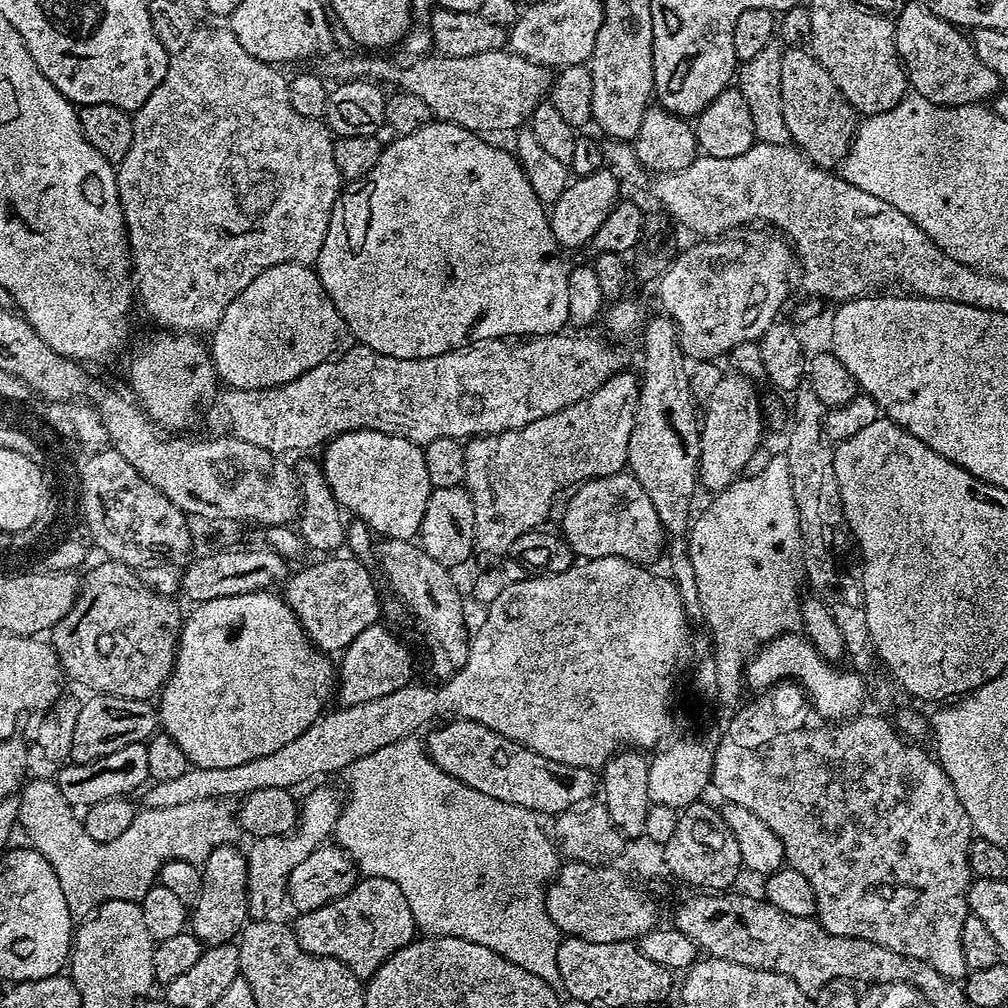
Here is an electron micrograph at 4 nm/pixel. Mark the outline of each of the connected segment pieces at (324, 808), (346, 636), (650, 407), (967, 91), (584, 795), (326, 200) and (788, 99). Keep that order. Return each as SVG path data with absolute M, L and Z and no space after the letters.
M316 788L308 797L304 804L299 805L299 820L296 828L287 836L262 837L253 839L252 845L246 848L246 859L248 861L248 877L246 886L248 887L248 915L252 920L266 920L273 915L272 912L286 900L288 891L288 879L290 870L298 866L298 862L303 862L305 858L310 858L310 854L315 848L321 847L324 840L333 835L336 831L336 820L340 817L342 807L341 797L336 797L328 788Z
M324 558L321 564L312 564L301 572L293 571L282 588L282 599L296 616L304 635L325 654L343 652L362 630L382 616L382 599L376 594L376 584L365 565L355 558L334 559L338 558Z
M663 318L664 320L652 320L648 324L648 333L644 336L644 376L642 372L642 383L640 386L640 405L636 407L636 417L634 418L634 430L630 430L630 446L628 447L628 462L627 467L630 472L636 476L638 482L641 483L642 490L649 495L651 502L653 502L654 510L657 511L658 518L661 520L661 526L665 533L670 537L666 544L666 559L668 564L672 567L670 573L671 579L674 581L676 588L680 591L680 597L684 603L685 608L689 613L696 614L700 610L700 599L698 598L698 582L694 574L694 566L688 560L688 541L686 537L690 532L690 517L692 512L692 499L696 496L696 488L698 489L698 477L700 475L700 424L698 423L698 407L697 401L692 394L692 377L690 375L690 368L687 368L686 357L684 351L680 349L680 334L676 330L675 324L671 319Z
M912 2L905 8L903 5L894 23L896 25L896 49L900 55L900 61L904 64L904 70L908 73L911 91L915 95L935 104L943 104L945 108L956 108L959 104L979 104L991 101L996 93L1001 91L1000 76L994 74L990 66L986 66L976 57L976 50L972 46L971 39L957 25L935 16L929 8L923 8L919 2Z
M473 720L451 721L453 724L444 724L436 728L426 739L426 751L429 759L433 761L448 776L453 776L458 782L470 786L484 794L486 798L494 798L498 802L506 802L510 806L525 808L527 812L555 818L562 812L571 812L577 806L591 801L598 792L598 776L591 768L572 768L569 764L559 764L534 750L530 750L525 744L514 742L486 726L482 726Z
M201 27L190 38L190 42L182 51L169 59L168 73L162 83L146 98L141 108L132 116L134 138L130 142L130 150L126 150L126 158L116 168L116 185L120 195L120 204L124 208L124 226L128 238L130 264L134 269L134 296L144 307L144 312L160 324L161 329L171 330L176 334L211 333L220 325L222 314L262 270L270 270L270 266L279 264L315 265L320 257L322 242L326 242L326 230L330 226L332 211L342 191L342 181L338 166L334 166L334 137L328 130L327 123L311 120L292 105L292 90L289 81L279 67L264 64L258 58L246 54L236 36L227 27Z
M788 46L782 54L782 118L786 118L786 130L791 143L805 153L818 168L832 170L843 165L858 123L857 113L848 105L846 98L834 86L834 78L816 61L816 57L804 46Z

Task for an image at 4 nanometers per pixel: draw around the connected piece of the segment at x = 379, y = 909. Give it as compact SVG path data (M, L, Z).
M377 876L361 879L342 898L295 918L296 941L303 952L334 958L361 978L371 978L395 952L411 944L418 932L402 890Z

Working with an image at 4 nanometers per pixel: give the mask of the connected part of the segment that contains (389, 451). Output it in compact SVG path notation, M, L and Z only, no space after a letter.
M363 428L357 432L343 432L341 436L332 437L327 441L323 452L322 467L325 480L334 499L345 513L353 512L351 515L355 519L368 524L371 531L380 538L412 540L419 533L422 518L426 514L426 502L433 490L430 476L426 474L426 458L421 445L406 438Z

